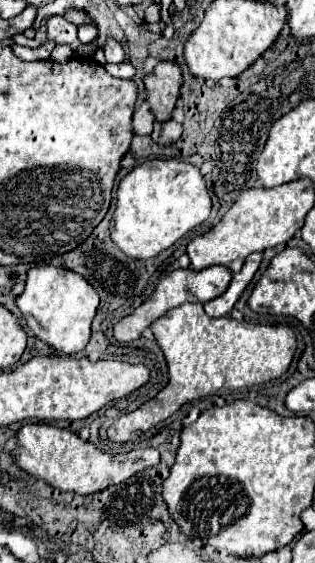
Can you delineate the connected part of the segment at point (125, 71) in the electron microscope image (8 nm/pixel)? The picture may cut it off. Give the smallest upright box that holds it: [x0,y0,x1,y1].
[105,62,135,78]

